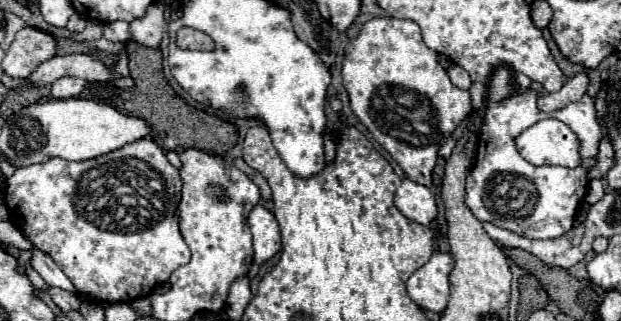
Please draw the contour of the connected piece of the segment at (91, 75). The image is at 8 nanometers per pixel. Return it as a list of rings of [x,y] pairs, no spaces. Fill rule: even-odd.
[[[122,50],[116,68],[110,72],[102,62],[94,60],[88,54],[54,56],[54,58],[42,62],[28,76],[28,80],[36,86],[48,86],[64,76],[78,76],[86,82],[106,82],[106,80],[112,80],[116,76],[128,76],[128,58],[126,58],[126,52]]]

